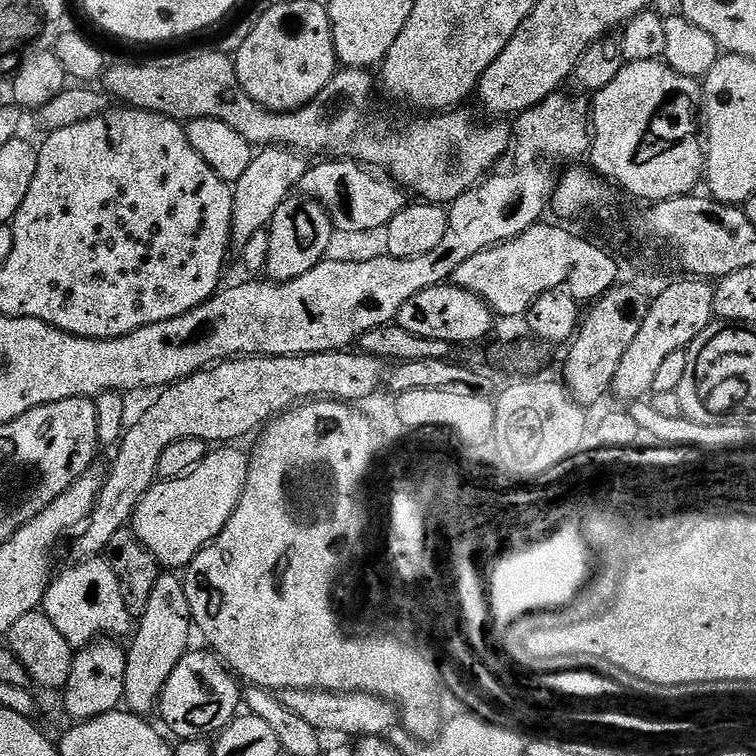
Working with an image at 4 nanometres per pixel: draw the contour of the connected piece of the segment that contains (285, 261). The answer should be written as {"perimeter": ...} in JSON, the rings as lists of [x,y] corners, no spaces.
{"perimeter":[[[293,194],[282,202],[282,206],[278,206],[272,223],[268,225],[266,231],[269,236],[267,279],[272,282],[293,280],[306,274],[306,270],[314,270],[314,266],[318,266],[321,260],[329,255],[328,247],[332,244],[332,236],[334,237],[334,221],[319,200],[311,200],[309,196],[303,194]]]}

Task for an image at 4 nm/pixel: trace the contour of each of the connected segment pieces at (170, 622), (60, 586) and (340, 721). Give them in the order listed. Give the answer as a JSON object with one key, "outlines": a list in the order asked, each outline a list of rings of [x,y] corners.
{"outlines":[[[[162,574],[150,590],[150,598],[143,612],[138,616],[138,627],[127,645],[126,680],[123,703],[127,711],[137,714],[149,714],[157,711],[160,695],[174,674],[174,666],[190,650],[188,639],[194,636],[194,621],[190,602],[186,598],[183,579],[176,574]]],[[[93,558],[69,565],[65,572],[57,571],[51,577],[42,605],[44,616],[54,622],[62,638],[70,642],[72,649],[79,650],[104,637],[131,637],[134,632],[134,613],[126,606],[122,586],[107,559]]],[[[286,688],[279,693],[278,699],[286,706],[286,710],[294,710],[298,718],[306,718],[306,722],[310,722],[310,726],[314,726],[321,734],[341,732],[344,736],[356,736],[355,738],[383,737],[398,724],[397,705],[383,696],[374,695],[373,692],[323,692],[317,688]]]]}

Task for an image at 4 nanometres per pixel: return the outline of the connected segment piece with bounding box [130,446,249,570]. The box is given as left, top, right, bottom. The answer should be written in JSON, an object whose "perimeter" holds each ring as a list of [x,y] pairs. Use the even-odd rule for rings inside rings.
{"perimeter":[[[220,446],[209,451],[208,457],[185,476],[176,480],[160,480],[150,490],[146,490],[134,510],[130,527],[147,552],[154,554],[157,564],[168,570],[187,569],[196,555],[216,540],[218,534],[222,534],[226,522],[230,522],[230,514],[238,506],[244,493],[244,483],[248,477],[248,458],[249,453],[245,449],[243,452],[240,446]]]}

